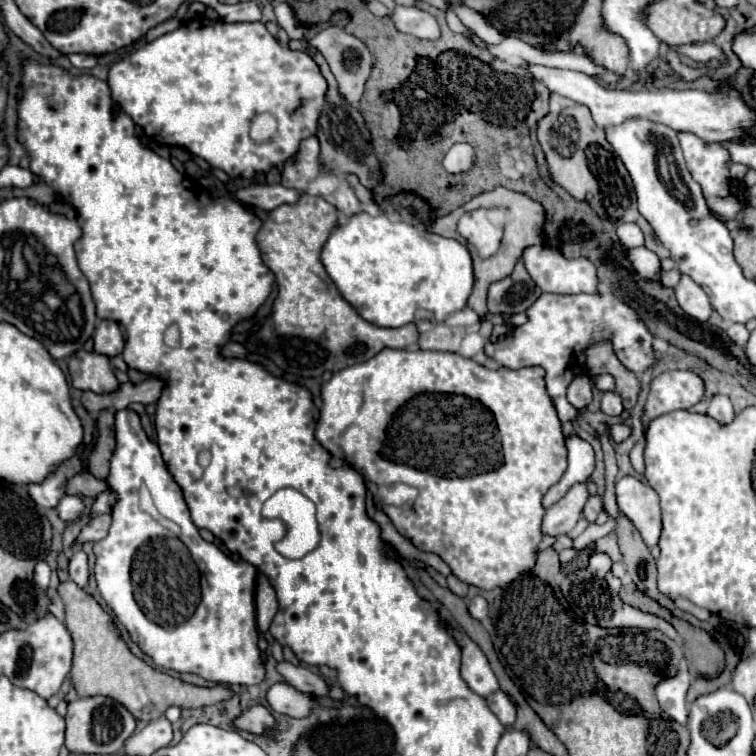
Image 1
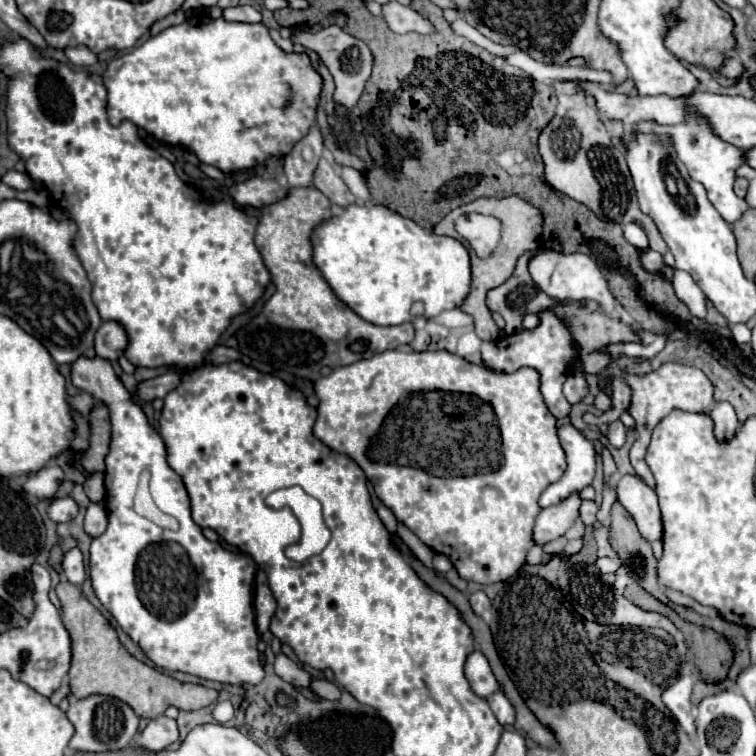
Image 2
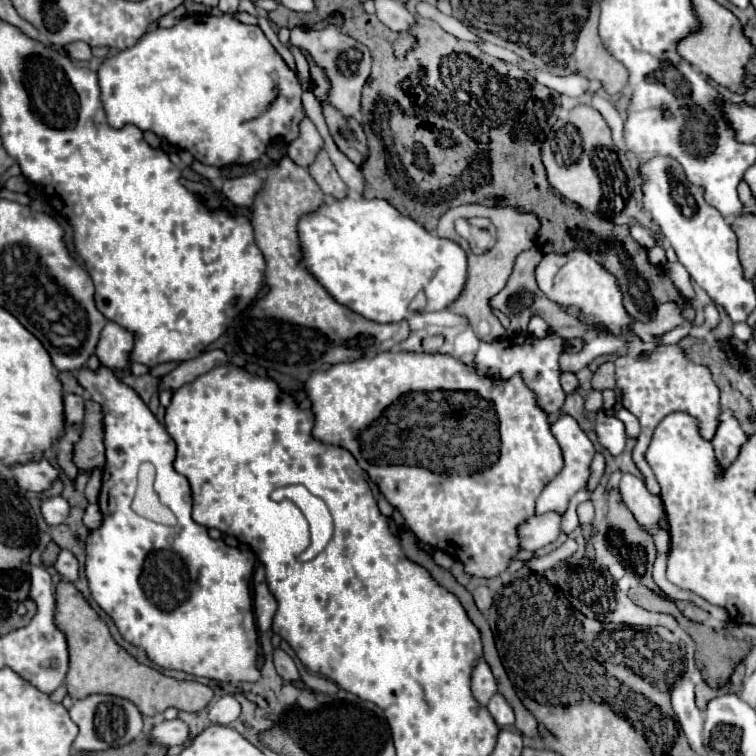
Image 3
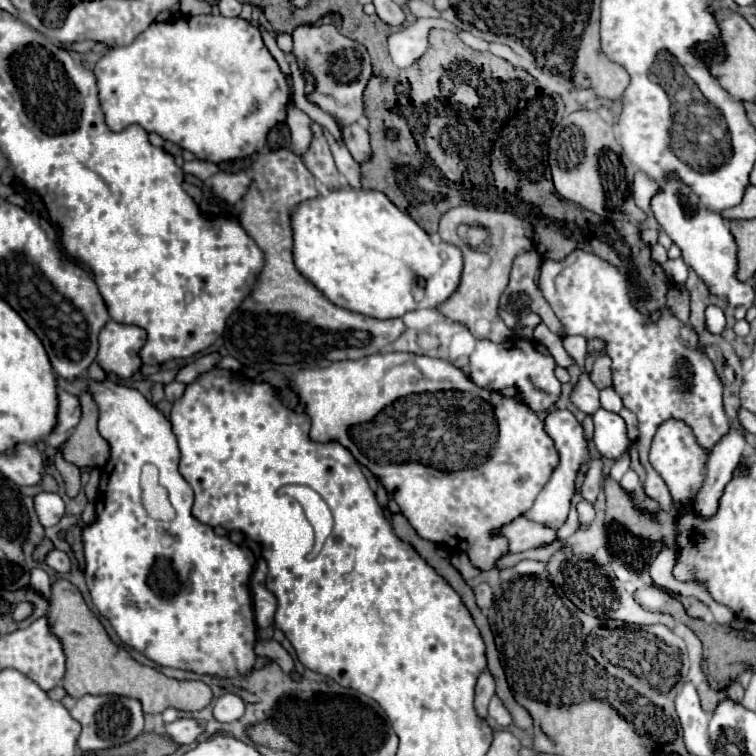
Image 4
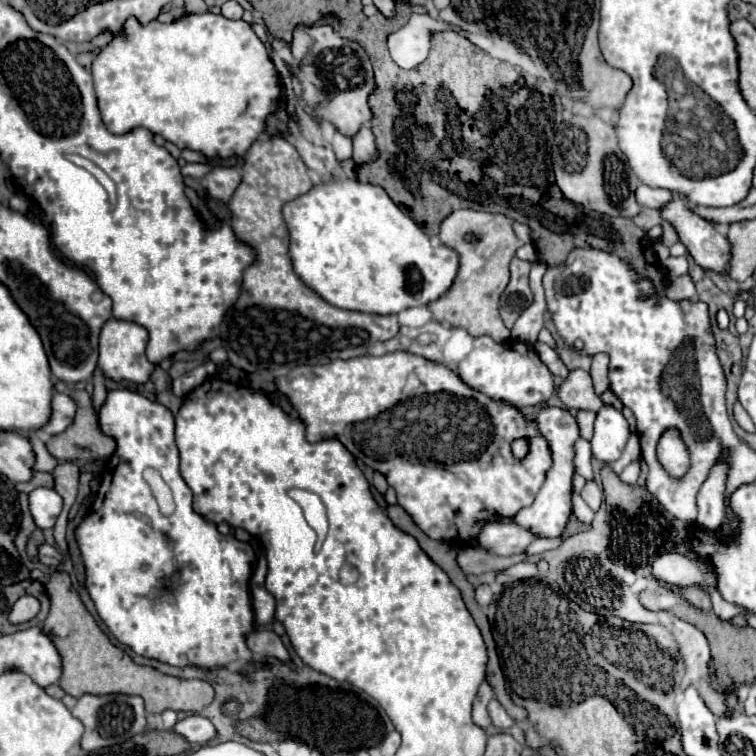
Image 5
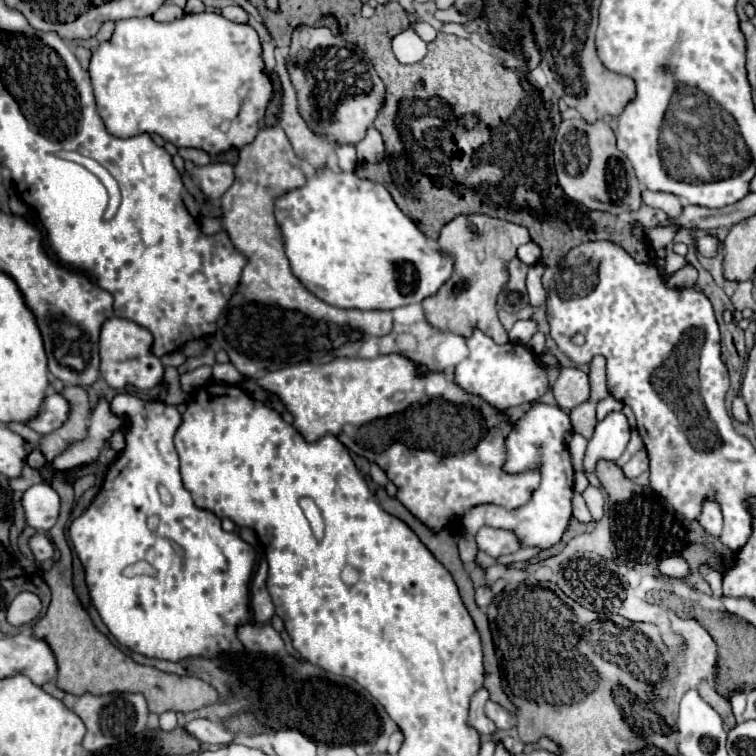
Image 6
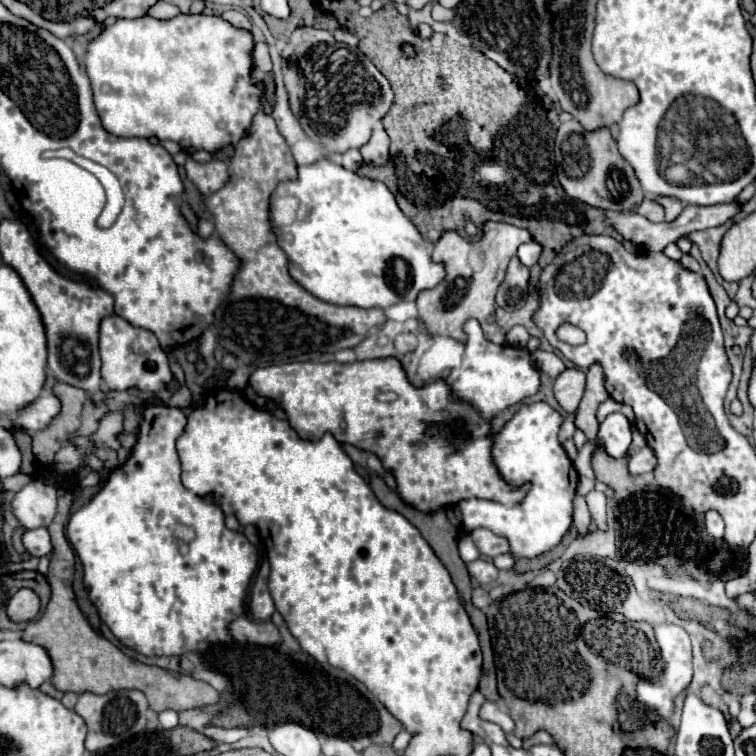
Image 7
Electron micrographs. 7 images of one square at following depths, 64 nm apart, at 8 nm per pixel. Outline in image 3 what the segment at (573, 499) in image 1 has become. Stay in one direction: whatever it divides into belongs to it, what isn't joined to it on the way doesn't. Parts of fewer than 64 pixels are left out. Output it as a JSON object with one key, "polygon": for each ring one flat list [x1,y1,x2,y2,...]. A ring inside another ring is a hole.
{"polygon":[[548,512,542,516,530,516,518,528,520,548,522,550,538,550,560,536,560,522,562,516]]}

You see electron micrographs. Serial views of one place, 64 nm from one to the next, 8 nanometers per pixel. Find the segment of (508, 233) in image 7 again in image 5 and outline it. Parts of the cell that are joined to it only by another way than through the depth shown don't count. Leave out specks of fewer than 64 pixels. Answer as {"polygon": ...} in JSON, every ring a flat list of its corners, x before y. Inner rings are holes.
{"polygon":[[456,210,456,212,452,212,440,226,440,242,458,252,460,268,458,268,458,274,456,274,456,280,454,280,452,288,444,296,440,296,440,300,434,300,432,304,428,304,428,308,432,312,432,318,436,322,448,322,454,328,462,328,470,336,484,336,486,334,496,342,510,340,510,330,504,326,504,322,498,314,498,298,500,298,500,294,506,288,508,278,510,278,508,264,514,258,516,250,522,244,528,244,528,242,524,242,526,238,528,238,528,230,520,228,520,232,518,232,518,228,514,228,514,220,510,220,502,214,488,214,488,212,476,212,476,210]]}

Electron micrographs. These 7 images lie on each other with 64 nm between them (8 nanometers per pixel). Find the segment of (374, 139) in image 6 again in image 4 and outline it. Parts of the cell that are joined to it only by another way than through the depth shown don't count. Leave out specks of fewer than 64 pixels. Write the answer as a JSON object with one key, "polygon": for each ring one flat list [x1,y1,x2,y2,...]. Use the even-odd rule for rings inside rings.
{"polygon":[[352,124,348,128,342,128,344,134,344,146,350,150,352,158,362,164,372,156,372,148,370,148,370,134,362,124]]}

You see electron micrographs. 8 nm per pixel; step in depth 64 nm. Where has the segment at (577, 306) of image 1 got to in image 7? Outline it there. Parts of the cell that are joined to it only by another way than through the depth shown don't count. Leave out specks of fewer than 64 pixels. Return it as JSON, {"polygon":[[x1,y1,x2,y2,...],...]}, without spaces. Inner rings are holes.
{"polygon":[[468,320,464,324,464,332,468,334,468,340,466,340,462,364,454,368,446,378,454,398,472,404,480,412,480,416,492,420,504,408,518,404,522,398,538,392,540,372,524,348,498,346,488,342,482,334,482,328,478,326,478,320]]}

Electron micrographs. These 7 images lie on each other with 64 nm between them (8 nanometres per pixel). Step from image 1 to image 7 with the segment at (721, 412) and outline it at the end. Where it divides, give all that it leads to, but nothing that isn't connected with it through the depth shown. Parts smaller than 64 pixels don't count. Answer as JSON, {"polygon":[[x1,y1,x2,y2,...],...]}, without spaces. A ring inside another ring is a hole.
{"polygon":[[714,510,706,512,706,530,714,538,722,538,724,536,724,522,722,522,722,516,718,512,714,512]]}

